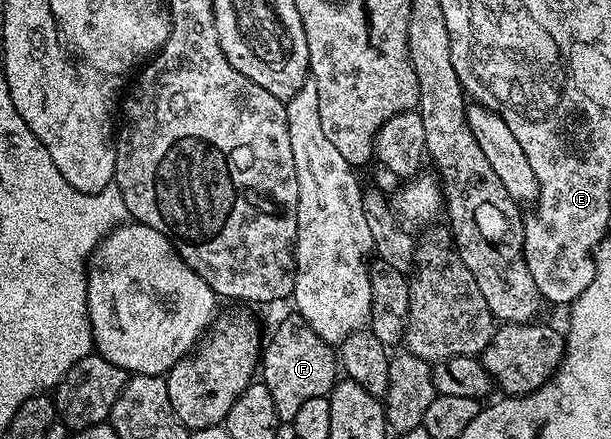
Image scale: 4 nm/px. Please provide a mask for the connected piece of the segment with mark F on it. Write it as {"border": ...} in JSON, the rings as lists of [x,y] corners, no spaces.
{"border":[[[290,314],[274,330],[273,337],[270,340],[268,337],[267,343],[264,345],[263,355],[259,361],[259,376],[267,386],[267,390],[271,390],[271,399],[275,401],[278,421],[291,422],[295,418],[299,406],[303,406],[303,402],[307,402],[310,398],[328,396],[332,392],[333,385],[339,379],[339,360],[331,345],[323,338],[319,338],[319,334],[315,334],[315,330],[311,330],[311,326],[305,319],[299,315]]]}

